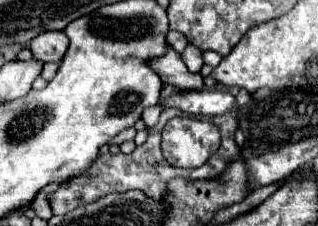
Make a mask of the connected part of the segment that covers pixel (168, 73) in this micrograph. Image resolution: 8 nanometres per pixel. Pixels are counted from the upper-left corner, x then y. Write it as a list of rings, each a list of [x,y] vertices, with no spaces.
[[[167,47],[167,55],[161,59],[151,61],[155,73],[163,79],[165,85],[173,85],[179,91],[189,91],[189,89],[201,89],[203,87],[203,77],[201,73],[191,73],[181,55],[173,51],[173,47]]]

